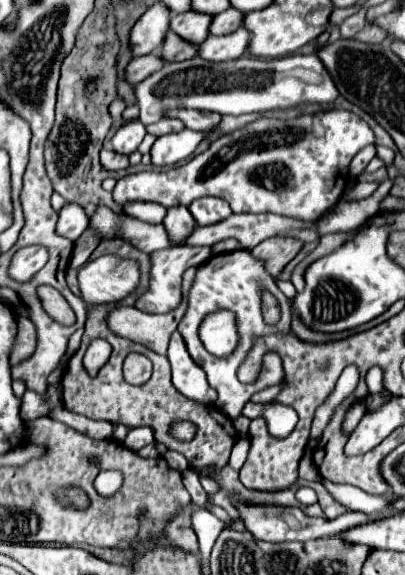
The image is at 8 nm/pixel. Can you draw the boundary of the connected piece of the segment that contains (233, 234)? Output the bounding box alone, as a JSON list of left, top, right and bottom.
[180,214,318,250]

